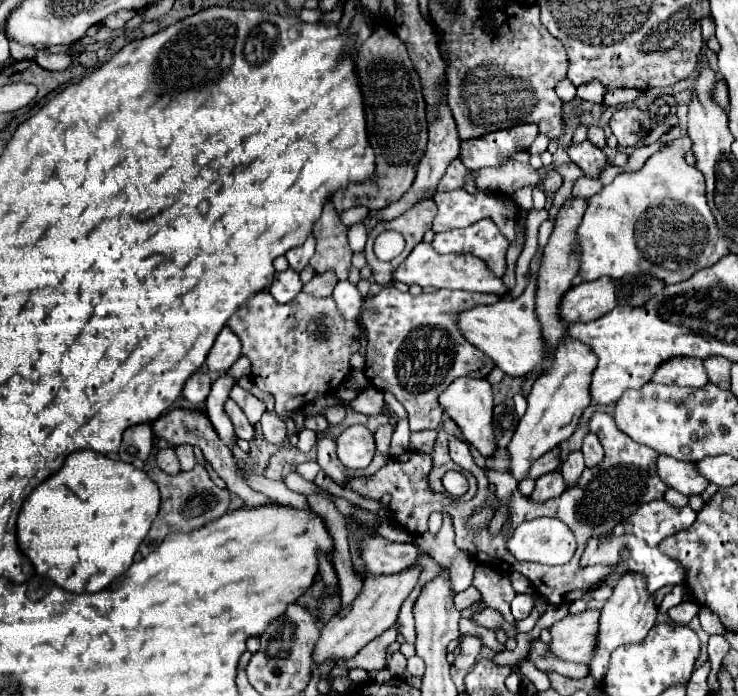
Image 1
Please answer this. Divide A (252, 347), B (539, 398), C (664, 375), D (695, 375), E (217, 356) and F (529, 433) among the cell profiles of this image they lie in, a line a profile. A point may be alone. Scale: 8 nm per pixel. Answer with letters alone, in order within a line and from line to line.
A
B F
C D
E

